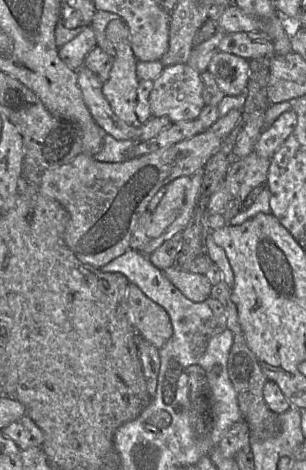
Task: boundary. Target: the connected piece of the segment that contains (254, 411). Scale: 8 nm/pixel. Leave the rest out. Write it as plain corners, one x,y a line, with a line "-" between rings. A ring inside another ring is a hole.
221,281
217,285
212,286
210,297
220,301
223,305
227,317
227,329
233,333
233,344
228,356
227,371
237,394
242,420
248,425
250,444
252,444
263,442
278,435
278,414
272,412
264,400
263,388
268,380
263,374
256,356
247,345
246,338
239,323
236,305
231,300
231,293
232,288

